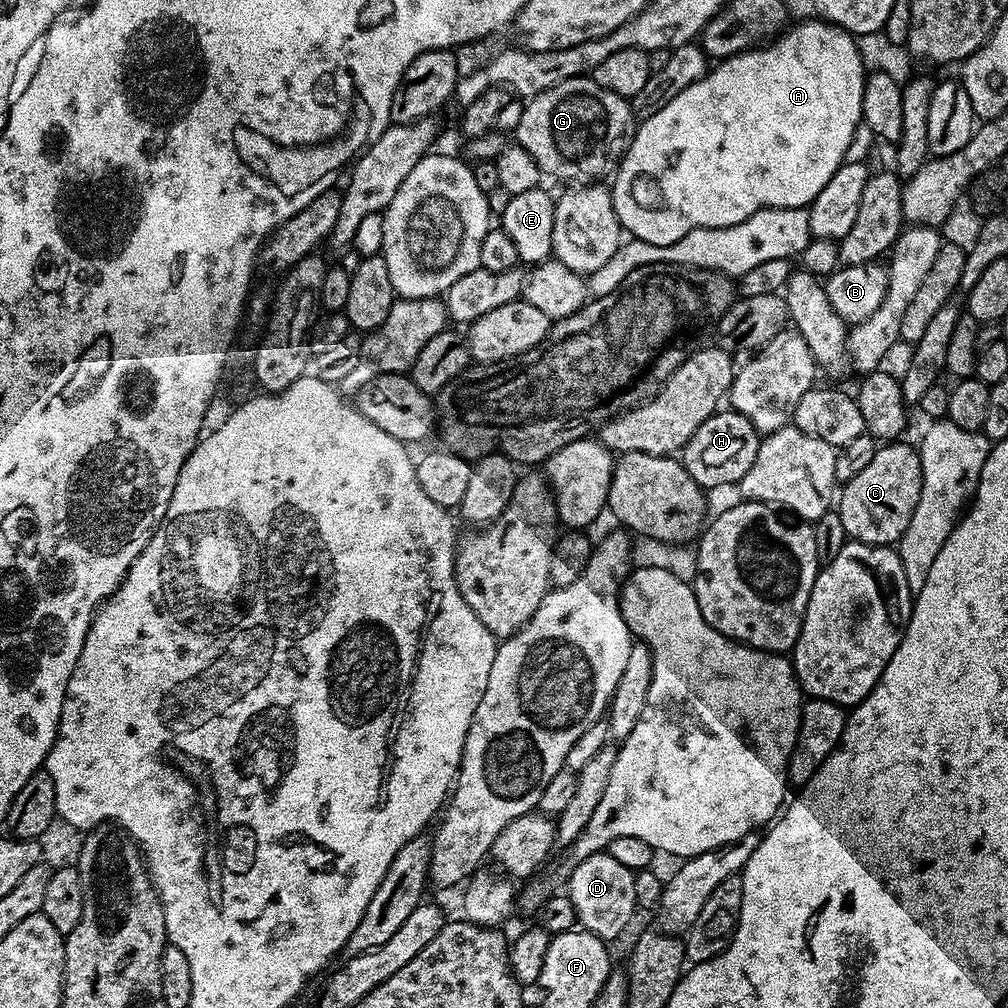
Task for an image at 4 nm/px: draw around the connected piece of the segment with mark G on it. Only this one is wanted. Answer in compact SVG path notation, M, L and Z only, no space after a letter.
M591 75L575 76L542 90L525 103L522 122L518 122L514 139L519 147L528 151L530 158L534 158L545 177L553 176L556 180L568 180L564 182L579 186L603 181L603 176L611 177L615 173L637 127L638 117L625 97L614 94L614 90L598 86L598 82L594 82Z

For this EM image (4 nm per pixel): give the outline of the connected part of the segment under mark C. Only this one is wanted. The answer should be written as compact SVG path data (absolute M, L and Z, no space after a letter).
M884 442L877 447L874 458L854 478L843 481L838 492L838 511L846 534L857 544L895 545L910 526L910 518L918 506L922 494L922 462L919 451L901 442Z

